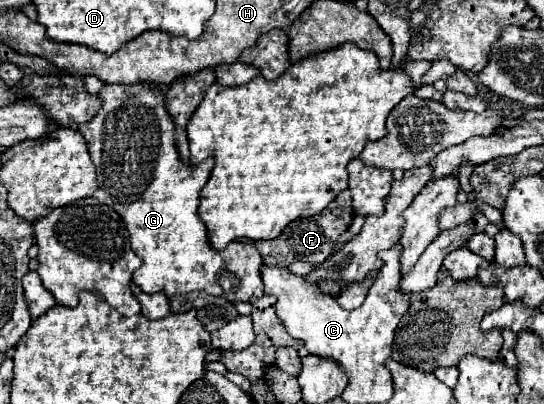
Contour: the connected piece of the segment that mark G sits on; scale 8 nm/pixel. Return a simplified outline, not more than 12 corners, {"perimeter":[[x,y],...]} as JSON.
{"perimeter":[[106,85],[78,127],[104,201],[166,297],[262,297],[252,243],[208,245],[212,159],[178,159],[150,85]]}

